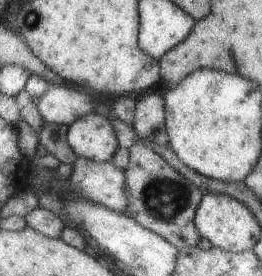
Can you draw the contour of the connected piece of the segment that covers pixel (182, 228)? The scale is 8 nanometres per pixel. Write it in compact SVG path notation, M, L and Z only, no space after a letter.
M135 142L129 148L129 165L125 170L125 192L128 198L126 216L136 220L140 226L162 235L179 250L195 247L201 236L195 225L195 212L203 192L186 180L171 164L150 145Z

